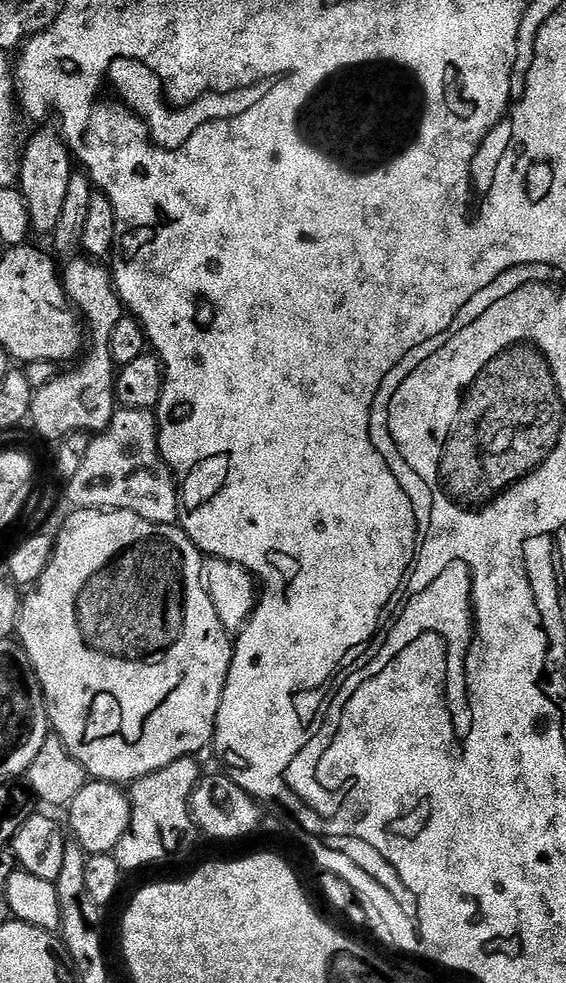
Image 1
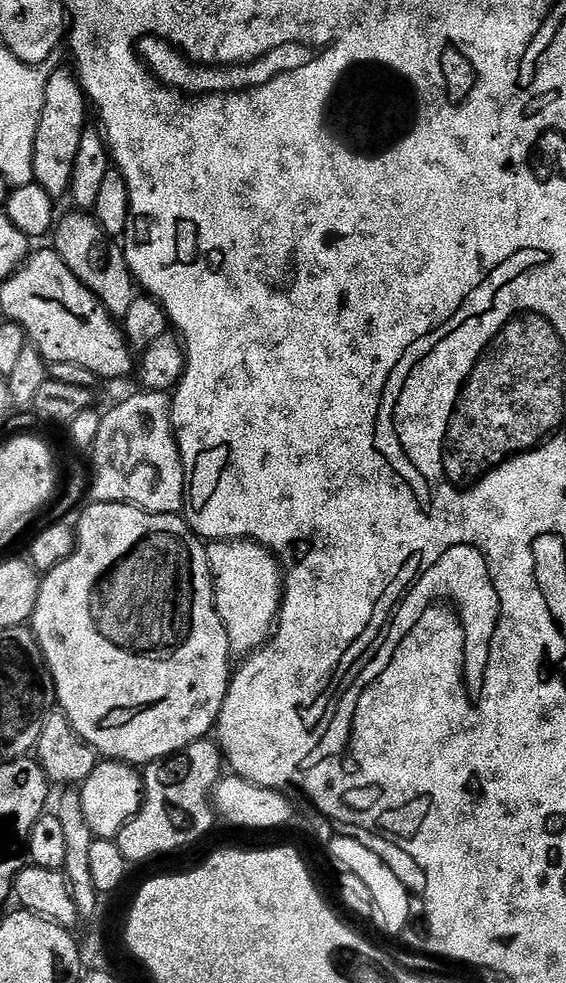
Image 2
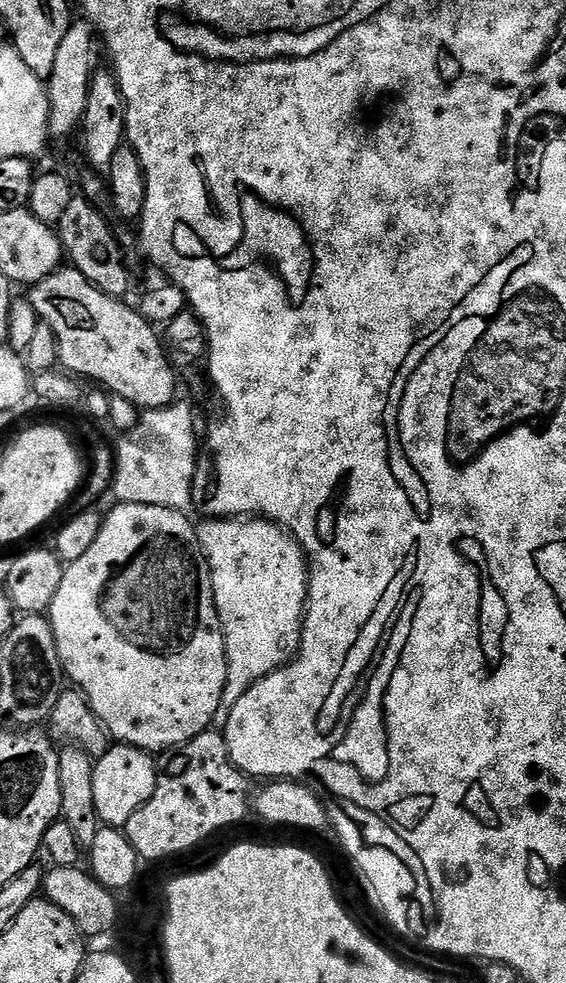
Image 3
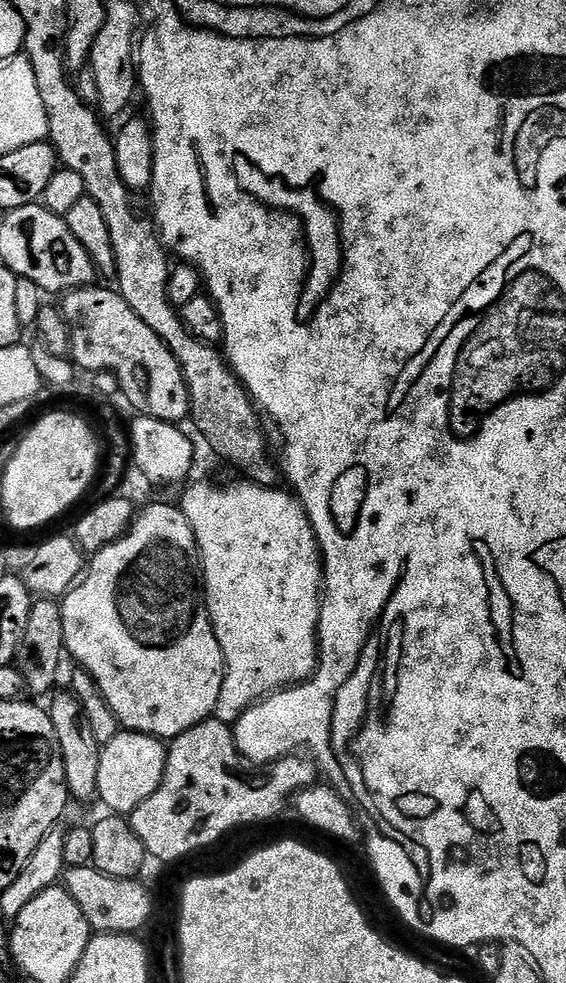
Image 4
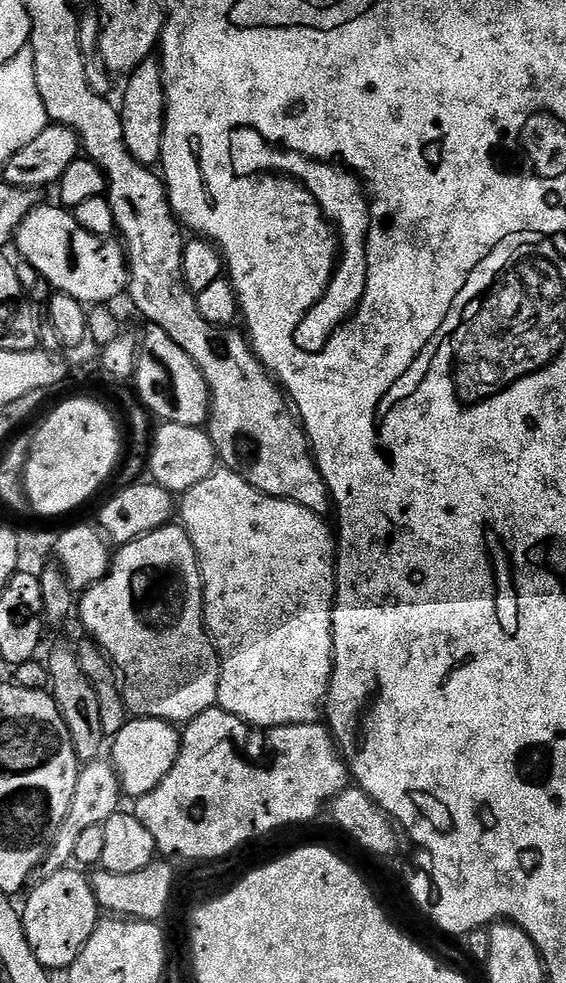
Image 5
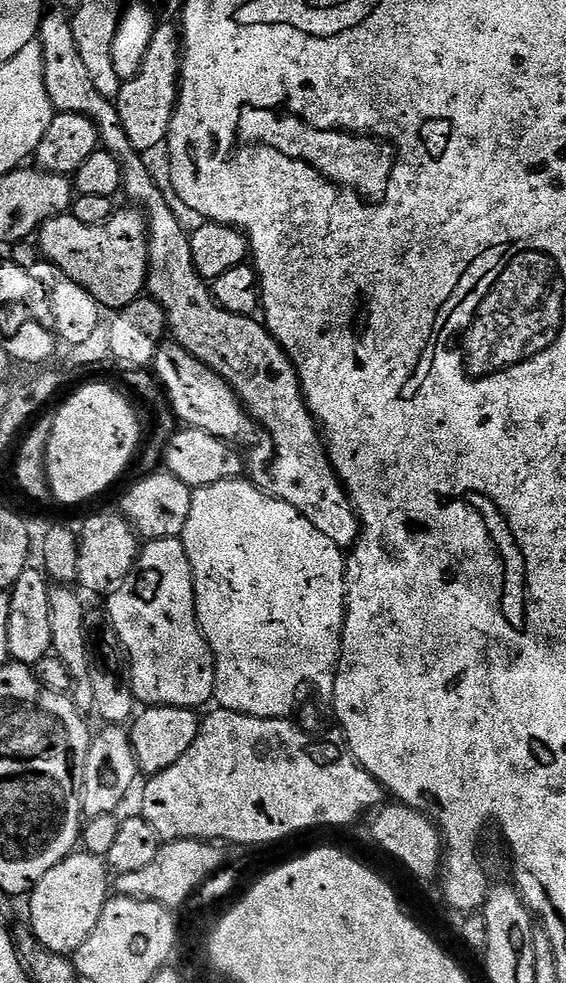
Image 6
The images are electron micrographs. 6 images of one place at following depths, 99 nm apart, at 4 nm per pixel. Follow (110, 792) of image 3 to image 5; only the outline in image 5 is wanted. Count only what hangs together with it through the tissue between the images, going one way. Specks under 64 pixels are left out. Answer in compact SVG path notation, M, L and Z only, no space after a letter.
M138 716L130 718L118 734L110 740L110 759L120 775L120 791L125 797L139 798L150 794L170 774L180 753L181 729L169 720Z

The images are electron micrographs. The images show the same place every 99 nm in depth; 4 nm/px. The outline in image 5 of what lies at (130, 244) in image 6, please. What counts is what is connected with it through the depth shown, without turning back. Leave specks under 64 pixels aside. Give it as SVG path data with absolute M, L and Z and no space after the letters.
M37 206L16 231L14 248L52 290L66 294L85 306L104 306L107 300L123 297L128 291L128 261L119 239L95 236L78 226L71 211L63 207Z

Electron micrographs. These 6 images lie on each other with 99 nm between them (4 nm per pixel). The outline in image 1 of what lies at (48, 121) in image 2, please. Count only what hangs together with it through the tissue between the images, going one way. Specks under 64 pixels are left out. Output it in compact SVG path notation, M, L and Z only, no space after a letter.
M59 127L44 128L41 132L33 134L28 145L23 145L18 187L30 210L33 233L50 234L54 226L58 226L58 218L62 218L62 205L66 198L66 189L70 187L73 171L72 149L68 147L68 141L64 139Z

